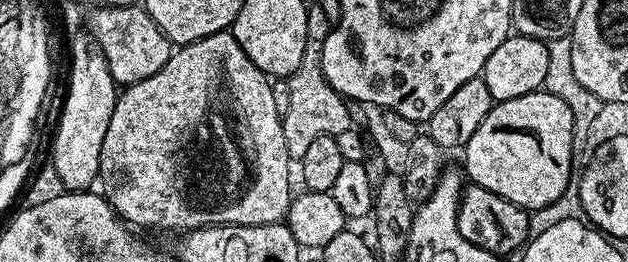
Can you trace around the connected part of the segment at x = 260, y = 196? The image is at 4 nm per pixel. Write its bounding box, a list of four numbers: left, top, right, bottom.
[98,32,294,230]

